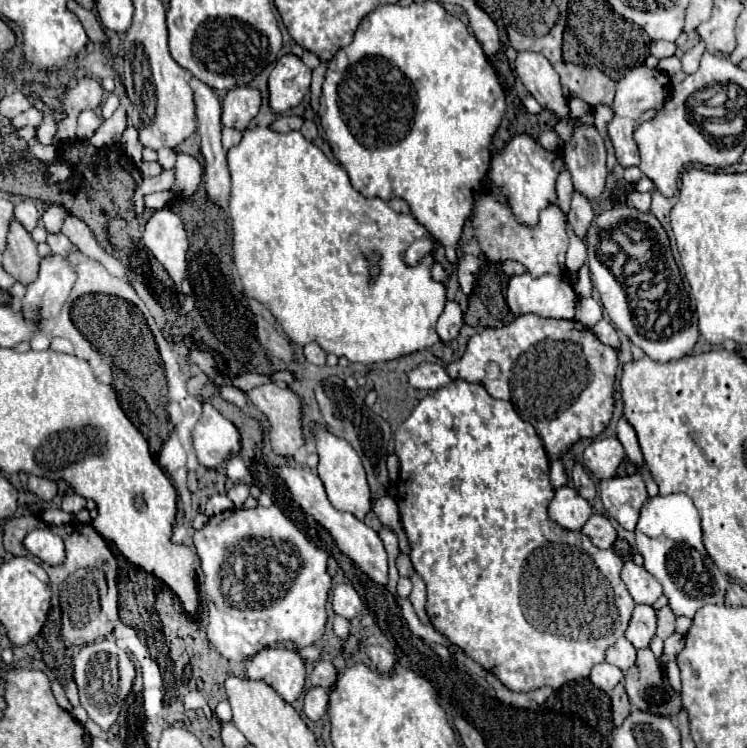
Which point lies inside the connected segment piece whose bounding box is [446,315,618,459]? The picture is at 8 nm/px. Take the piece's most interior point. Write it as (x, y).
(564, 377)

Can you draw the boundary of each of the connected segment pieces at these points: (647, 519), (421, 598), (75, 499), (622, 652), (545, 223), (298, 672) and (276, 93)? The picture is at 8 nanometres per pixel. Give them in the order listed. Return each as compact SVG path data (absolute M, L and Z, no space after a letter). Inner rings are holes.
M672 493L650 497L640 509L634 535L636 549L644 557L644 569L660 581L664 595L668 597L668 605L676 617L694 617L694 613L708 603L724 603L724 593L730 583L716 569L702 545L700 515L688 495Z
M416 573L410 577L410 581L412 581L410 601L412 601L412 605L414 605L414 609L416 609L418 617L420 617L420 621L424 625L428 625L428 615L426 615L426 609L424 609L424 603L426 603L426 585L424 585L424 581Z
M76 493L64 497L64 501L62 501L62 511L70 513L70 515L76 515L76 513L82 511L84 507L86 507L86 499L80 497L80 495L76 495Z
M620 637L614 645L608 647L606 661L622 671L628 671L636 663L636 649L632 647L632 643L628 643L626 637Z
M482 193L474 199L474 209L470 215L472 227L476 231L476 239L484 251L484 255L492 261L518 261L526 265L532 277L540 275L560 275L566 271L566 251L568 251L568 235L566 235L566 217L558 205L548 207L540 215L540 223L536 227L526 227L516 223L508 205L498 203L490 195Z
M262 649L248 661L246 677L268 683L286 703L294 703L304 689L306 669L294 649Z
M284 55L268 77L270 111L280 115L296 107L310 91L310 69L296 55Z

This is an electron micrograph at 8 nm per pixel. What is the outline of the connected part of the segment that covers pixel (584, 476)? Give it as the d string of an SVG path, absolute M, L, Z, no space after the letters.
M580 463L574 465L572 481L574 481L576 491L578 491L586 501L592 501L592 499L596 497L596 485L594 485L594 481L590 479L590 475L586 473L586 469L584 469Z

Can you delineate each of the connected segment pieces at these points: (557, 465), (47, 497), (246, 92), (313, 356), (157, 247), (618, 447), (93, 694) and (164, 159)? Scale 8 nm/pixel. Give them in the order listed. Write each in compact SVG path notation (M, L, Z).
M552 461L550 463L550 483L552 483L554 489L560 489L562 485L566 485L566 473L564 473L562 461Z
M30 475L30 479L28 479L28 489L30 489L40 501L46 503L46 501L52 501L52 497L56 495L56 481Z
M248 85L236 87L226 93L222 99L222 127L232 127L232 129L246 129L248 123L256 117L260 109L260 93L258 89L252 89Z
M314 341L308 343L308 345L304 345L304 357L306 357L306 361L310 361L314 365L324 365L326 363L324 349L318 343L314 343Z
M168 207L156 211L146 223L142 241L146 249L168 271L174 285L180 285L186 279L186 265L188 265L186 263L188 237L182 219Z
M598 437L584 449L584 467L598 481L614 477L622 459L624 459L624 447L616 437L606 439Z
M96 641L84 645L74 657L74 681L80 693L80 705L86 709L88 717L102 729L108 731L116 721L120 705L134 683L134 665L130 657L114 641Z
M160 149L160 151L158 151L158 159L156 159L156 161L160 163L162 171L168 171L168 169L172 169L172 167L174 167L174 163L176 163L176 153L174 153L172 149Z

